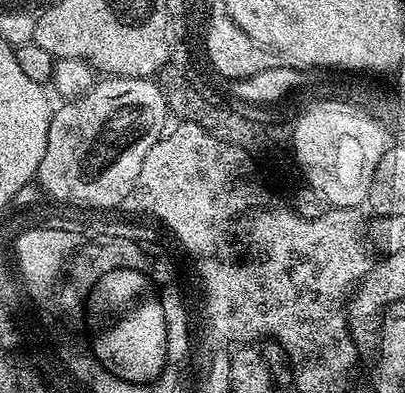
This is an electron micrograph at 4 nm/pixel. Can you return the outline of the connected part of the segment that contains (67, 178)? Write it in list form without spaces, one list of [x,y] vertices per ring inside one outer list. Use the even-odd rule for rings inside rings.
[[[102,77],[93,84],[90,90],[84,92],[78,98],[71,98],[63,102],[63,107],[53,112],[48,125],[48,145],[44,149],[44,157],[40,161],[40,169],[36,176],[36,182],[43,192],[46,191],[54,199],[63,199],[66,203],[87,203],[90,207],[114,207],[117,203],[122,203],[126,198],[135,194],[138,178],[140,177],[140,165],[144,165],[144,157],[148,157],[148,149],[156,145],[156,141],[162,138],[167,130],[168,112],[166,102],[162,96],[162,90],[158,88],[157,82],[153,78],[119,78]]]

